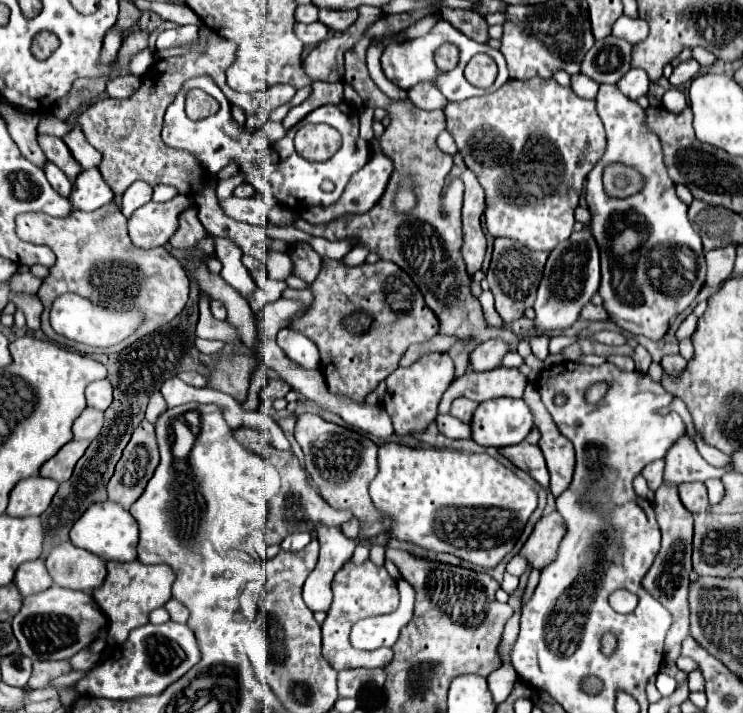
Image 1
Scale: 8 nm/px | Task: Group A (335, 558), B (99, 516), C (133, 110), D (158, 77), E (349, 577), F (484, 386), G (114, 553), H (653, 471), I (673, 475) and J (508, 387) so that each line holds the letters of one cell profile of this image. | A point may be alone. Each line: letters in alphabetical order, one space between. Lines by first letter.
A
B G
C D
E
F J
H
I

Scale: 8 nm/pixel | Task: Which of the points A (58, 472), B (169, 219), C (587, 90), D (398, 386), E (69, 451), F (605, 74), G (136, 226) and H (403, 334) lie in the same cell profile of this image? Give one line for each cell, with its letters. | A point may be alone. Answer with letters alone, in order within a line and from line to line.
A E
B G
C
D
F
H

